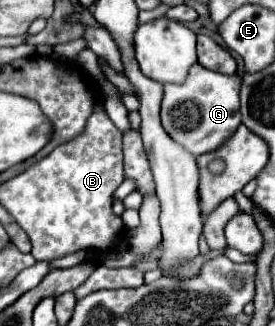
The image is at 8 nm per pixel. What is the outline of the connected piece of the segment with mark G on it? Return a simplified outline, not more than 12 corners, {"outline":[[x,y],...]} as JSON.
{"outline":[[193,64],[161,124],[193,156],[241,124],[237,74]]}

